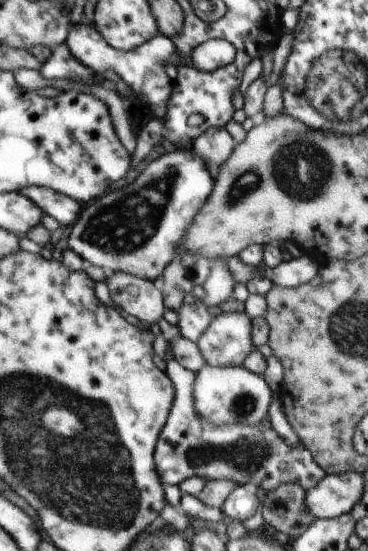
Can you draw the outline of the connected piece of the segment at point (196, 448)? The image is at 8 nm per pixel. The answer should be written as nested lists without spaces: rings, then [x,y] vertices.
[[[173,358],[165,364],[169,379],[175,387],[173,407],[169,410],[167,423],[156,441],[153,461],[159,481],[169,485],[178,485],[187,478],[199,476],[205,481],[226,479],[237,486],[259,487],[270,492],[282,484],[297,484],[304,491],[311,490],[326,474],[313,459],[312,452],[302,444],[290,446],[273,427],[262,424],[212,424],[194,410],[193,384],[196,372],[179,365]]]

